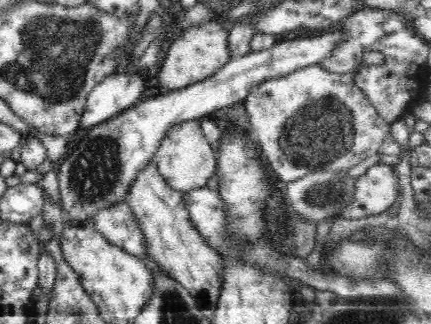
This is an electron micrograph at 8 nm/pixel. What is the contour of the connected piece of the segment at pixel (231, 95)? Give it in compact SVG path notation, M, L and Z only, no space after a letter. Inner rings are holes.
M330 29L308 38L282 41L272 48L230 59L214 76L182 90L143 97L118 116L94 125L57 165L60 207L65 220L72 224L92 225L94 215L100 209L125 202L136 175L153 160L161 140L172 126L209 118L215 111L245 101L258 84L290 75L300 68L320 65L342 40L346 40L342 31Z

